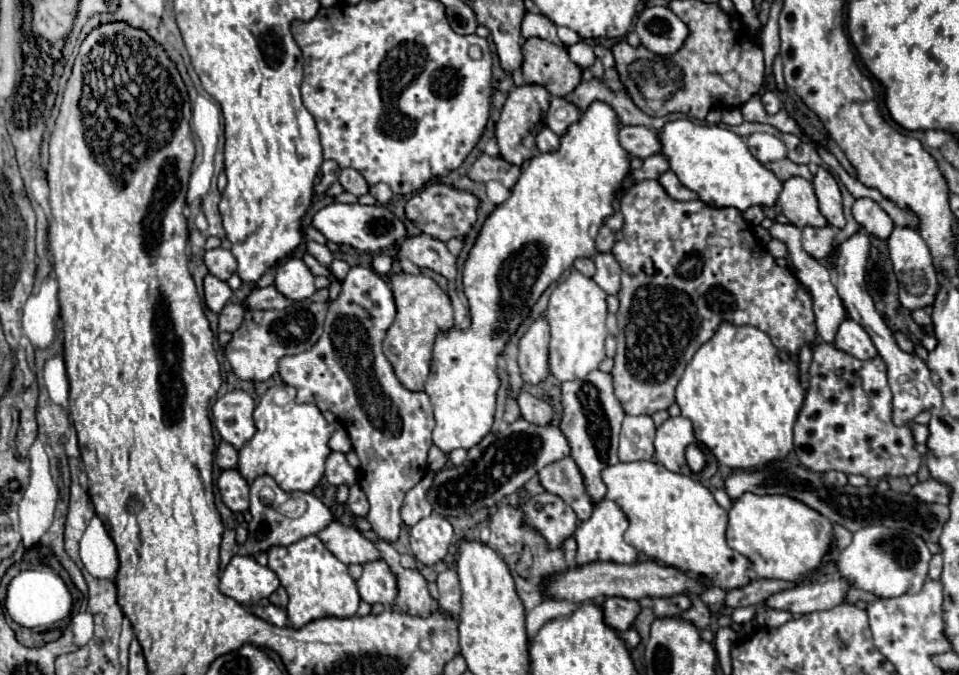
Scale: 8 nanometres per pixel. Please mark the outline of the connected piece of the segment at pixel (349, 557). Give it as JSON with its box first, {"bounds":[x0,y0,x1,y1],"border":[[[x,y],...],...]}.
{"bounds":[317,521,381,565],"border":[[[331,521],[325,529],[317,533],[317,537],[345,565],[365,563],[381,557],[371,541],[367,541],[355,527],[343,525],[341,521]]]}

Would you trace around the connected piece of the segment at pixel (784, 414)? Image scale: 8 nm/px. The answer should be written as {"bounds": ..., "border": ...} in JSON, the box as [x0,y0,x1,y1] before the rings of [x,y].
{"bounds":[677,323,805,469],"border":[[[721,323],[715,335],[699,347],[677,385],[677,405],[681,415],[693,421],[695,437],[709,447],[721,465],[731,469],[755,469],[769,461],[783,459],[793,449],[793,425],[803,405],[805,391],[799,383],[797,363],[781,353],[757,327],[737,327]]]}

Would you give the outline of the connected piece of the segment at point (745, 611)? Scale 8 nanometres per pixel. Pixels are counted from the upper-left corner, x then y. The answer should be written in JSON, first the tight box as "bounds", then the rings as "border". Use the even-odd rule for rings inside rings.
{"bounds":[730,606,756,624],"border":[[[754,606],[734,608],[730,617],[732,622],[742,624],[749,622],[756,615]]]}

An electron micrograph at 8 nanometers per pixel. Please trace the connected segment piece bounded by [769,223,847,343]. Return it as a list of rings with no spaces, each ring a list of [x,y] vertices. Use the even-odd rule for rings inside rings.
[[[773,223],[773,229],[769,229],[769,231],[771,231],[773,239],[779,239],[779,241],[783,241],[787,245],[787,249],[789,249],[789,255],[787,255],[789,269],[797,275],[797,279],[805,287],[809,287],[809,291],[813,295],[813,309],[815,309],[815,317],[817,317],[817,333],[819,333],[819,337],[823,341],[827,341],[827,343],[833,343],[841,321],[847,317],[847,311],[845,311],[845,307],[843,307],[843,303],[841,303],[841,299],[837,295],[837,289],[831,283],[827,267],[823,267],[817,259],[809,257],[809,253],[805,253],[801,249],[801,229],[797,229],[793,223],[787,223],[787,225]]]

